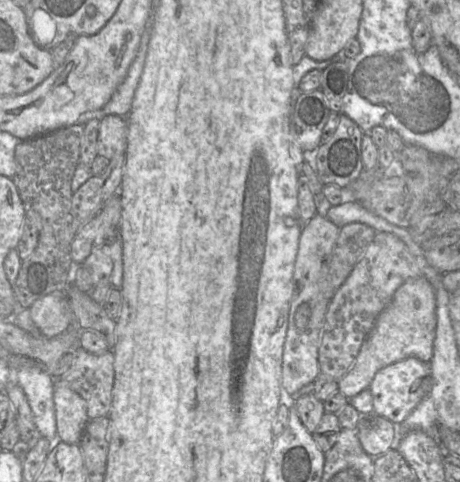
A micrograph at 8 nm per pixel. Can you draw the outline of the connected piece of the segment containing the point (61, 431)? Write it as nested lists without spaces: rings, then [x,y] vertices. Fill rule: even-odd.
[[[54,380],[53,399],[57,441],[79,445],[84,428],[89,421],[85,400],[57,380]]]

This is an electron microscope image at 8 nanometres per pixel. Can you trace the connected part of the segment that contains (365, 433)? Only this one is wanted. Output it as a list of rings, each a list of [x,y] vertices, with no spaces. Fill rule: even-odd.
[[[374,411],[360,413],[357,433],[365,452],[376,458],[389,449],[397,449],[398,425]]]

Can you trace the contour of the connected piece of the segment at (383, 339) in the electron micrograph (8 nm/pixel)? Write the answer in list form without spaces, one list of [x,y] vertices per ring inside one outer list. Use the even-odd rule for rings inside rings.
[[[424,276],[407,279],[398,287],[391,301],[379,314],[349,371],[338,380],[339,391],[348,399],[352,398],[369,388],[380,369],[408,357],[430,362],[433,356],[436,327],[434,288]]]

